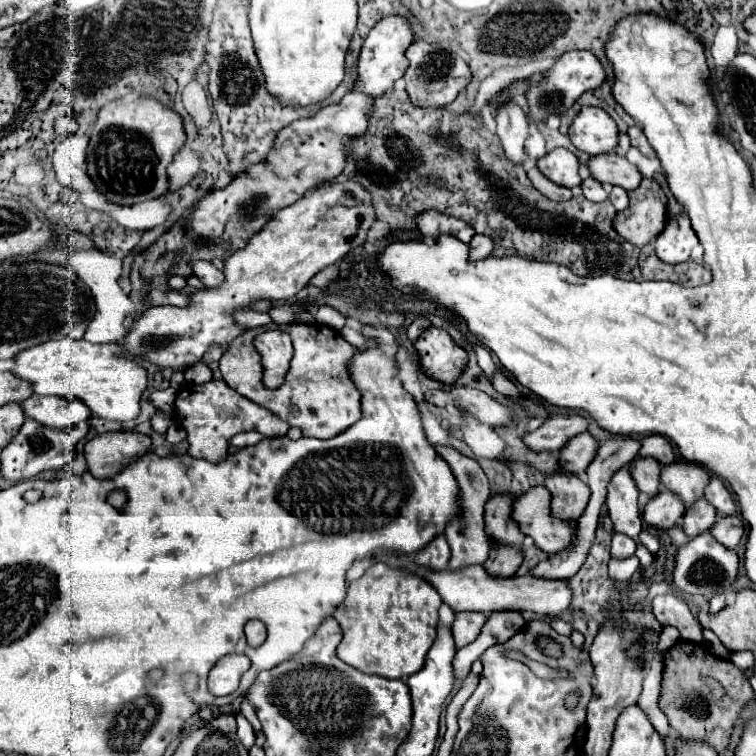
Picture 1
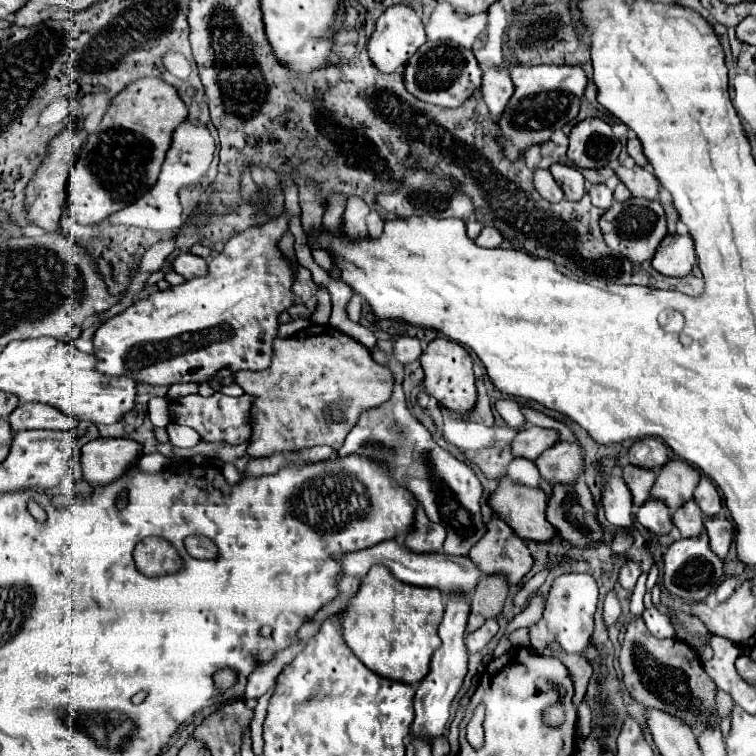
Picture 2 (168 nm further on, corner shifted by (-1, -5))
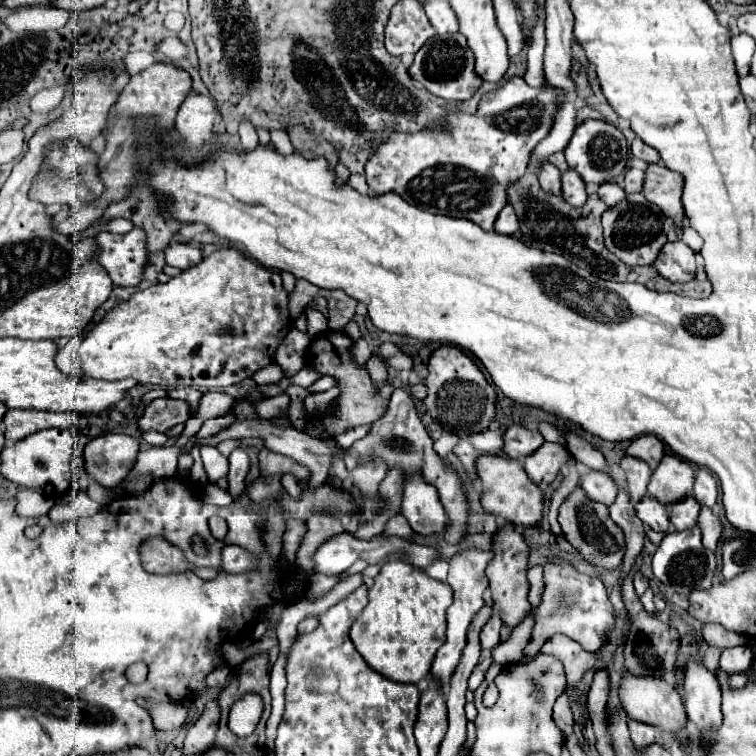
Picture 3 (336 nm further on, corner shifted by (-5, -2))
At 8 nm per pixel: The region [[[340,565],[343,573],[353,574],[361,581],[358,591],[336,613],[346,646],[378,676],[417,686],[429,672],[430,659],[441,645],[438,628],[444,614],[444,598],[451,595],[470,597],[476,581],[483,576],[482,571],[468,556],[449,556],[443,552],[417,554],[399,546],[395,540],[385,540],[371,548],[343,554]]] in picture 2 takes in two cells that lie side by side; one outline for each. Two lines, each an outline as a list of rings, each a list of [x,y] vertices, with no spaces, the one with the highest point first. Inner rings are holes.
[[[385,540],[371,548],[343,554],[340,565],[343,573],[353,574],[358,580],[366,576],[374,565],[386,566],[394,578],[414,586],[435,588],[444,598],[451,595],[470,597],[475,590],[476,581],[483,576],[482,571],[468,556],[449,556],[443,552],[417,554],[406,547],[399,546],[395,540]]]
[[[374,565],[360,581],[358,591],[336,613],[346,646],[378,676],[417,686],[429,672],[430,659],[441,645],[438,628],[445,609],[442,593],[406,584],[382,565]]]

